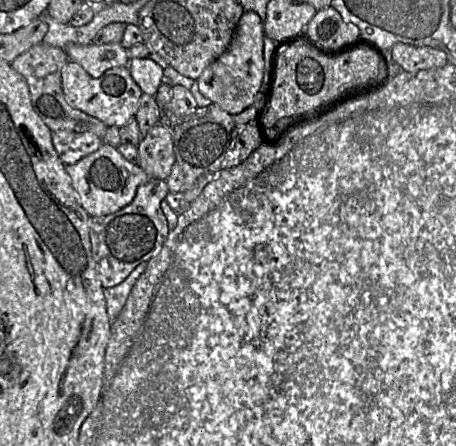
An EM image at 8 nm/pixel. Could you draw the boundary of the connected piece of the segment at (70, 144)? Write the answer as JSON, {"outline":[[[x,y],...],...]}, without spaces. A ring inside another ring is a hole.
{"outline":[[[52,131],[53,146],[65,165],[76,163],[102,145],[101,138],[91,132]]]}

